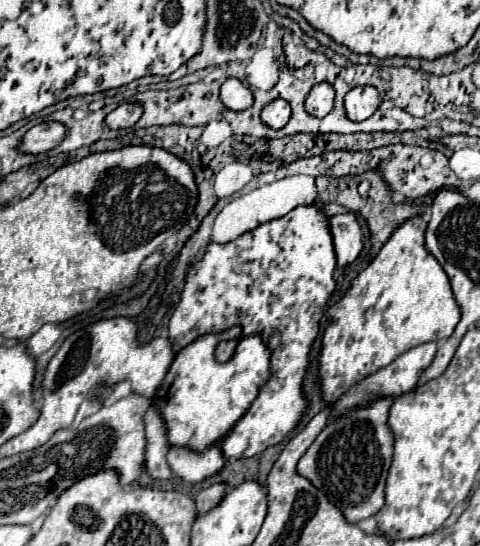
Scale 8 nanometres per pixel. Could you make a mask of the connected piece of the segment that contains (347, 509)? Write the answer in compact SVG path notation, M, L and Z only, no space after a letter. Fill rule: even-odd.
M376 400L364 408L358 408L352 412L352 416L344 416L344 420L330 420L326 428L318 434L314 444L308 448L308 452L300 458L296 472L310 480L318 490L322 490L332 504L336 504L348 522L360 522L368 516L374 516L382 504L384 504L384 486L388 468L394 454L394 438L388 428L388 408L392 400Z

